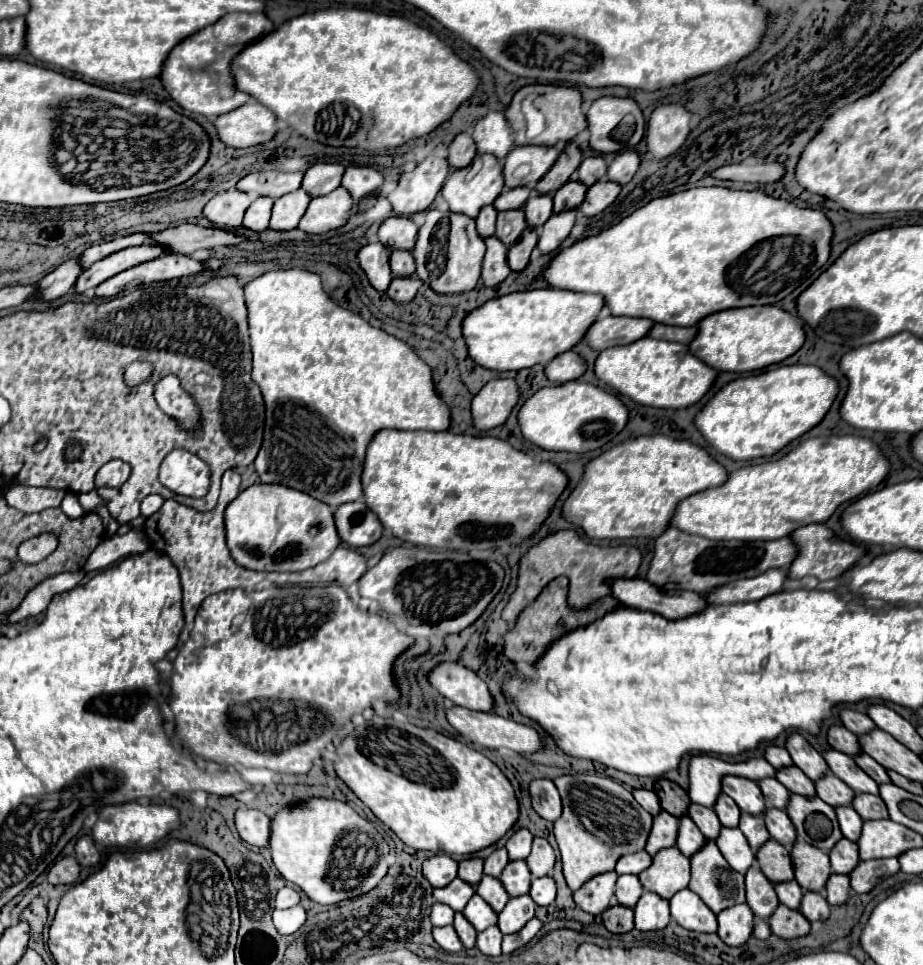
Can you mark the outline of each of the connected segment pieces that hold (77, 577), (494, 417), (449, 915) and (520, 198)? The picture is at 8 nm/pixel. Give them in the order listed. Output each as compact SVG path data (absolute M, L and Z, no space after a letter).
M85 571L59 573L59 575L47 577L45 581L37 583L29 593L25 593L21 605L15 611L9 613L9 621L19 623L19 621L25 621L29 617L35 617L35 615L43 613L49 607L53 595L63 593L63 591L71 591L73 587L77 587L81 583L83 575L85 575Z
M515 379L489 381L475 397L471 405L473 423L477 429L493 429L503 425L519 401L519 385Z
M435 903L435 905L433 905L433 911L431 911L431 923L433 923L433 927L451 925L451 923L453 923L453 915L455 915L453 909L449 909L449 907L443 905L443 903Z
M517 187L507 193L501 193L499 199L495 201L497 211L509 211L509 209L523 209L525 201L529 199L531 189L529 187Z

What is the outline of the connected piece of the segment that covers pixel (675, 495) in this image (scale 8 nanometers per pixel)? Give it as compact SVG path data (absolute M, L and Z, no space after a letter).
M665 435L629 439L589 461L583 481L575 487L575 491L563 505L563 517L569 523L581 527L591 539L657 539L671 525L675 505L679 505L681 499L723 485L727 481L727 475L729 473L721 463L717 463L703 447L697 447L689 441L677 441Z

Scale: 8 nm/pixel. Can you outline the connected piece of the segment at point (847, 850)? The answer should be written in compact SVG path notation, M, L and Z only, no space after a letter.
M841 839L841 841L829 851L829 857L831 857L831 867L833 867L835 873L849 875L849 873L857 867L857 861L859 861L857 845L855 845L853 841Z

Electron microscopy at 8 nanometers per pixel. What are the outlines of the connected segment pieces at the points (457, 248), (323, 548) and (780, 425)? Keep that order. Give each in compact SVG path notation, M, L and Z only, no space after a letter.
M429 209L425 225L419 229L413 257L417 263L417 277L423 283L441 295L459 295L477 287L481 261L485 257L485 241L479 237L473 219L443 209Z
M259 483L241 491L227 505L225 529L227 547L231 549L231 555L237 561L237 565L253 571L303 571L325 561L341 543L333 521L333 507L285 485Z
M783 365L727 383L697 415L703 437L737 461L773 457L797 437L819 425L837 399L837 381L815 365Z

